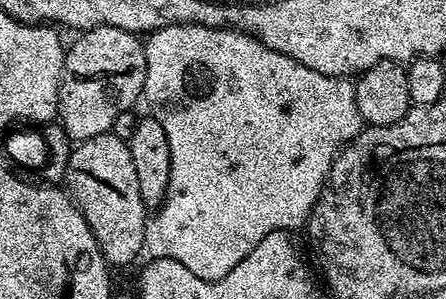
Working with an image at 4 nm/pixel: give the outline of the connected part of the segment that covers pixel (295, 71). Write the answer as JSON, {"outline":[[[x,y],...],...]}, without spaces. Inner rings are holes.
{"outline":[[[175,24],[159,28],[144,40],[144,53],[146,82],[142,96],[145,101],[148,99],[152,107],[149,108],[150,114],[162,122],[162,130],[166,130],[166,138],[170,141],[170,182],[163,202],[155,209],[144,228],[144,242],[153,257],[174,258],[174,262],[182,262],[190,274],[198,274],[198,278],[203,280],[217,280],[230,274],[230,270],[234,270],[234,266],[238,266],[238,262],[242,262],[242,258],[246,258],[246,254],[250,254],[250,250],[254,250],[254,246],[258,246],[266,234],[296,230],[299,224],[301,227],[307,221],[313,206],[320,199],[324,185],[328,183],[328,172],[337,154],[365,127],[364,119],[358,114],[356,85],[348,78],[318,74],[318,70],[310,70],[310,66],[302,66],[302,62],[294,62],[294,58],[278,50],[270,50],[270,46],[258,42],[253,36],[233,32],[230,28],[211,28],[197,24]]]}

